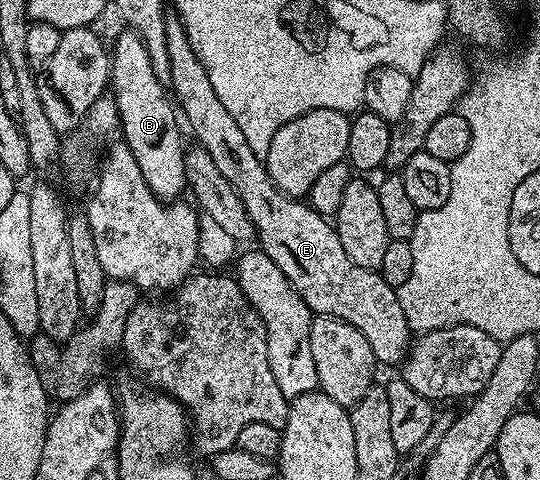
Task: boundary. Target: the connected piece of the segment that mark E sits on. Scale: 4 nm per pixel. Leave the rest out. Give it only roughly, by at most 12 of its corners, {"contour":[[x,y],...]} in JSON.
{"contour":[[178,16],[170,90],[312,314],[361,331],[380,366],[413,334],[397,290],[334,224],[281,192],[225,111]]}

